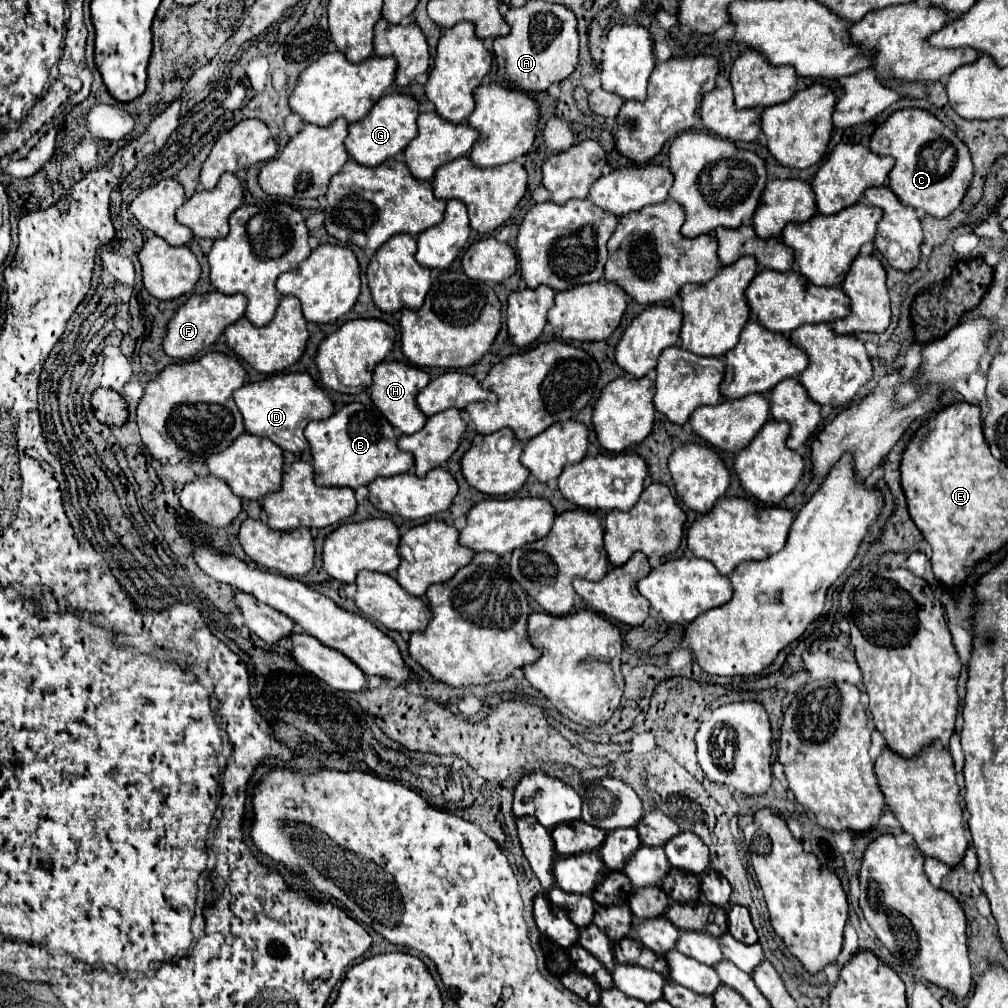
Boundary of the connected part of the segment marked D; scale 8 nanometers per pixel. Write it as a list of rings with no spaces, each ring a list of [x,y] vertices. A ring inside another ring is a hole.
[[[304,372],[276,374],[260,382],[246,384],[234,392],[234,402],[244,416],[244,428],[248,434],[270,438],[276,446],[288,452],[302,452],[308,448],[304,428],[312,420],[328,418],[334,412],[334,404],[328,394]]]

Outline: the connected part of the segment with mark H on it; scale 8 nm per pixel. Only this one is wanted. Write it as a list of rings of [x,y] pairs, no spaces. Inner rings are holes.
[[[380,362],[374,370],[372,376],[372,386],[370,386],[370,400],[374,402],[374,406],[380,410],[380,414],[384,414],[384,418],[400,432],[400,434],[414,434],[418,430],[422,430],[422,426],[426,424],[426,416],[418,410],[416,406],[416,394],[430,382],[430,376],[416,368],[416,366],[408,366],[408,364],[400,364],[400,362]]]

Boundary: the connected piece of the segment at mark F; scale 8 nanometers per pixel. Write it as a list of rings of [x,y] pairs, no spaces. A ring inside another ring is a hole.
[[[216,290],[206,294],[194,294],[168,320],[162,348],[170,358],[192,358],[204,346],[214,344],[214,340],[224,332],[224,328],[236,322],[244,314],[244,310],[246,310],[246,298],[242,294],[224,296],[222,292]]]

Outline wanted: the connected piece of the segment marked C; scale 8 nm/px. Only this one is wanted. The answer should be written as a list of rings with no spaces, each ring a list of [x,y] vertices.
[[[920,108],[896,110],[874,130],[870,150],[896,160],[888,176],[888,188],[904,206],[922,208],[936,218],[944,218],[960,206],[972,178],[972,158],[968,146],[930,112]]]

